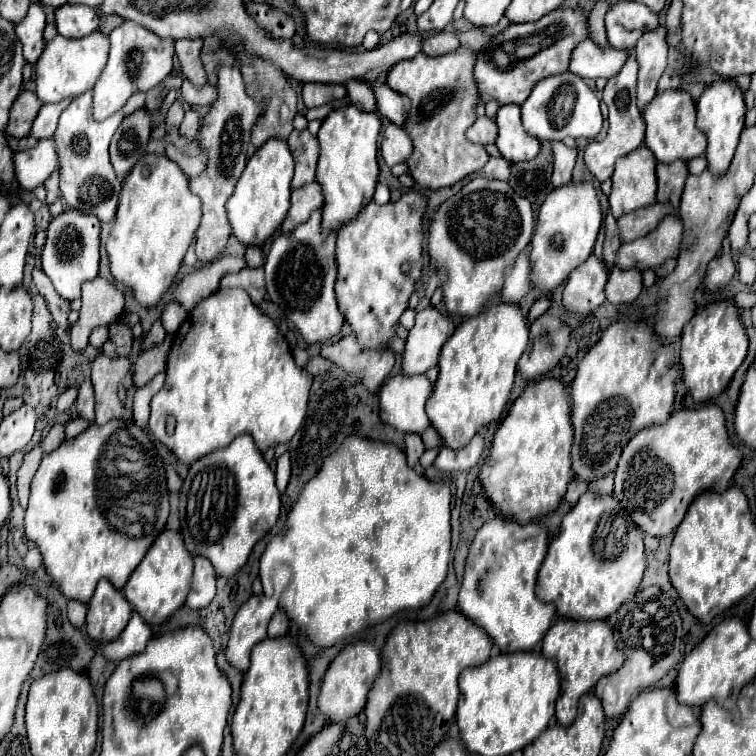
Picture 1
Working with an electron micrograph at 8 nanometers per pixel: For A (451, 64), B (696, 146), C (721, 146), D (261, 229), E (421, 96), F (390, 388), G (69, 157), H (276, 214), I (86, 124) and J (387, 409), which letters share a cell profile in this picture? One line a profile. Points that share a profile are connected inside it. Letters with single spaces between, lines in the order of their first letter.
A E
B
C
D H
F J
G I

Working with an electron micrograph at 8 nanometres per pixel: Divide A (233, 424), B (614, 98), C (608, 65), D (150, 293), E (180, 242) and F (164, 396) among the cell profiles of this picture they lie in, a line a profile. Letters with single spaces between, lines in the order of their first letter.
A F
B
C
D E

